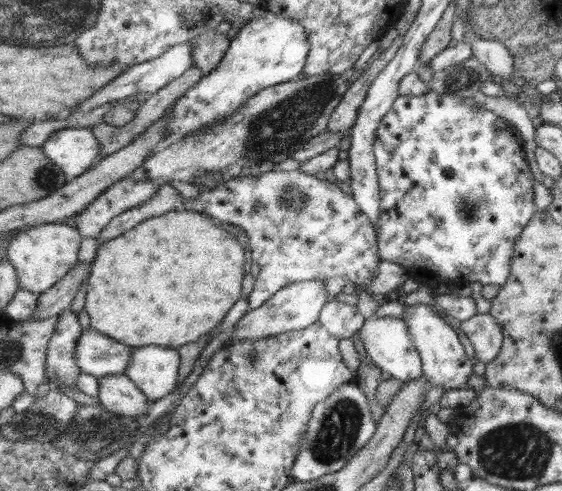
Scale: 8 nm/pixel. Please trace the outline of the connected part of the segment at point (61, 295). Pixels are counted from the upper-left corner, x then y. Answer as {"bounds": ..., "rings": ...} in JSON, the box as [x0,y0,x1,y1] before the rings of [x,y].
{"bounds":[31,263,90,321],"rings":[[[78,263],[49,291],[38,294],[38,307],[31,321],[41,321],[59,317],[73,304],[79,288],[90,277],[89,266]]]}

